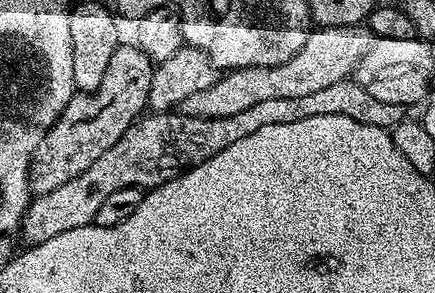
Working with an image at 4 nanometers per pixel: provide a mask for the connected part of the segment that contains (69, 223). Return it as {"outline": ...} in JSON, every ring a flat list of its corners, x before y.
{"outline":[[349,77,321,89,309,93,307,97,278,97,271,101,261,101,246,109,243,113,234,113,234,117,190,117,179,113,148,113,136,120,86,173,78,173,74,181,66,181,59,189,45,195,37,195,28,204,24,220,20,222,19,238,31,245,50,241,50,237,58,237,58,233,66,233,66,229,78,229,89,226,98,213,98,205,115,193,117,189,138,187,151,189,178,177,192,167,202,165,202,161,210,161,214,153,222,153,226,145,234,145,234,141,242,141,242,137,250,137,250,133,262,129,266,125,290,125,294,121,302,121,306,117,354,117,362,125,374,125,391,129,406,118,406,108,402,105,390,105,390,101,378,101,371,93,366,93,355,78]]}

